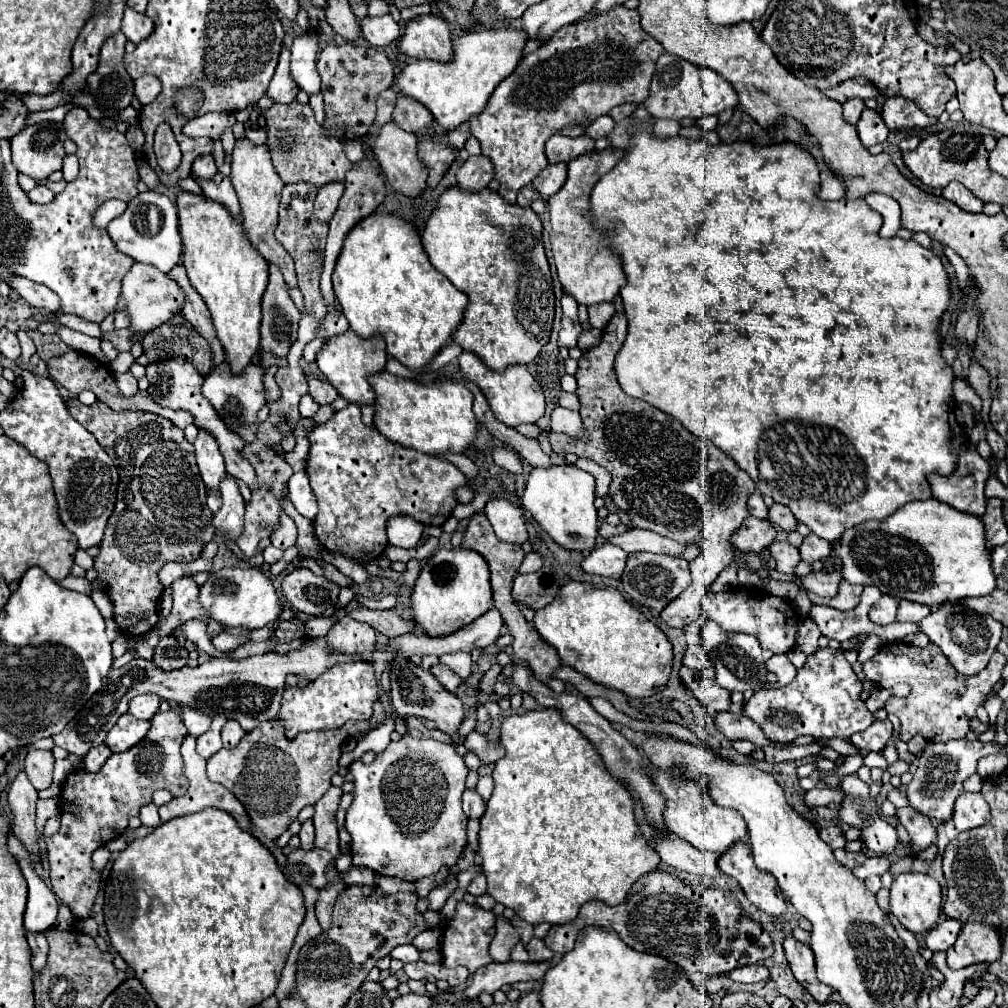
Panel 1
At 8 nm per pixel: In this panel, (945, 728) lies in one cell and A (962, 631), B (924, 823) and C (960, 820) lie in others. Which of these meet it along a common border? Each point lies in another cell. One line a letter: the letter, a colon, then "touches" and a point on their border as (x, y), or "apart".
A: touches (955, 667)
B: apart
C: apart

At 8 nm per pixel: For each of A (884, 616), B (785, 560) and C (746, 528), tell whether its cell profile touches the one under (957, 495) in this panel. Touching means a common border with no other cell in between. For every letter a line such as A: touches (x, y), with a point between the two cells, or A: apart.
A: apart
B: apart
C: apart

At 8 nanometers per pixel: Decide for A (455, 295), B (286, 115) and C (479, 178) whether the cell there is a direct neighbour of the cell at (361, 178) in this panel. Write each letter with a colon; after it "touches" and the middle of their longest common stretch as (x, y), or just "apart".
A: touches (341, 251)
B: touches (348, 171)
C: apart

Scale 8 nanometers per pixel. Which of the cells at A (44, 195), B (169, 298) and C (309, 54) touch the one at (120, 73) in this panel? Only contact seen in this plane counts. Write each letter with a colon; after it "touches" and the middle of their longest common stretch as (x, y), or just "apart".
A: apart
B: apart
C: apart

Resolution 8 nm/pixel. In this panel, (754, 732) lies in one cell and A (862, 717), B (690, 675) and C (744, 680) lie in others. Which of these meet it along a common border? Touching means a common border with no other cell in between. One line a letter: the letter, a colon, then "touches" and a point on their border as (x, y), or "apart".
A: touches (759, 726)
B: touches (720, 711)
C: apart

